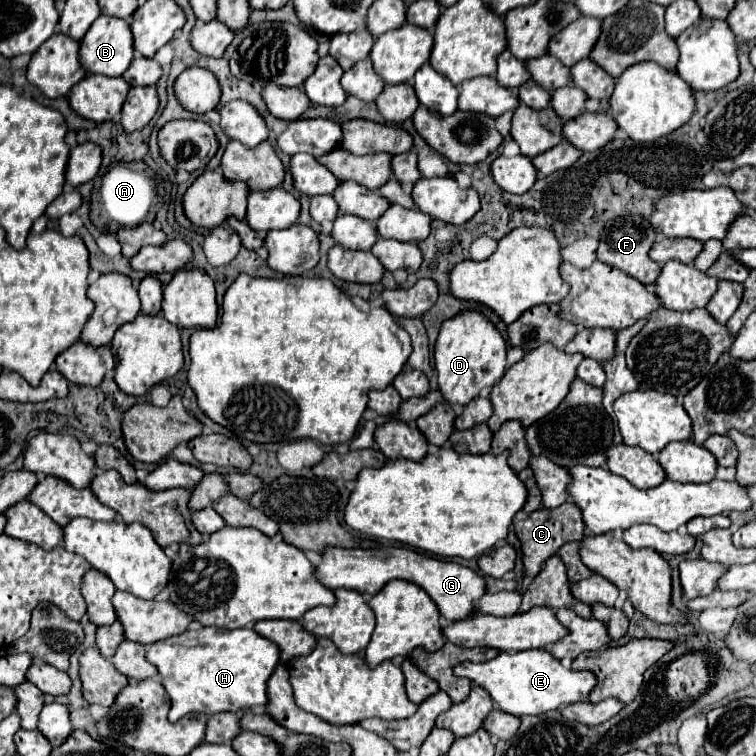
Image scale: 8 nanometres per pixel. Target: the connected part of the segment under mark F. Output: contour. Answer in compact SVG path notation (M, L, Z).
M619 217L619 219L607 223L607 227L601 235L599 249L597 249L597 259L601 263L607 263L611 267L625 271L633 279L641 281L643 285L651 285L657 281L657 277L661 273L661 265L651 261L647 255L651 245L653 245L653 239L655 239L653 227L647 221L643 221L641 217Z

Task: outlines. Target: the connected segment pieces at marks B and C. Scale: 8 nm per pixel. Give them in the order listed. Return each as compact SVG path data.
M101 15L81 41L81 63L89 73L123 75L133 59L133 33L125 19Z
M567 501L567 503L563 503L563 505L555 507L555 509L537 509L527 519L515 523L513 531L515 531L517 539L521 541L525 577L535 577L541 571L543 563L549 557L553 557L561 545L565 545L569 541L579 541L583 537L585 525L583 525L579 509L571 501Z

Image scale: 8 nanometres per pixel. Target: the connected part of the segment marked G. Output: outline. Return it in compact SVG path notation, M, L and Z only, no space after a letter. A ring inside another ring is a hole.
M327 547L321 553L321 563L315 565L317 581L329 589L353 589L363 595L377 595L389 581L403 579L415 583L435 601L439 615L447 621L459 621L475 613L473 601L485 593L485 581L479 573L471 571L453 561L423 555L405 547L385 547L385 549L341 549Z

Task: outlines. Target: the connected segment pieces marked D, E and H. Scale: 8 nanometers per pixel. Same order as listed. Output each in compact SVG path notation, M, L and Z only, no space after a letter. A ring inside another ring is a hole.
M465 311L441 325L433 357L439 393L449 405L467 405L481 389L493 387L507 369L505 339L487 321L487 317L477 311Z
M531 649L519 653L499 653L495 659L485 663L461 663L453 669L457 677L467 677L471 683L483 687L493 703L505 713L523 719L523 715L539 715L547 711L563 711L569 703L585 701L595 687L597 679L591 671L565 669L559 659L555 659L545 649Z
M193 621L187 630L177 637L169 637L147 647L145 659L153 663L161 675L161 683L171 699L169 721L175 723L189 713L223 713L223 711L239 711L253 705L267 703L267 679L279 663L279 647L267 639L263 639L253 629L215 629L214 626L202 626Z

